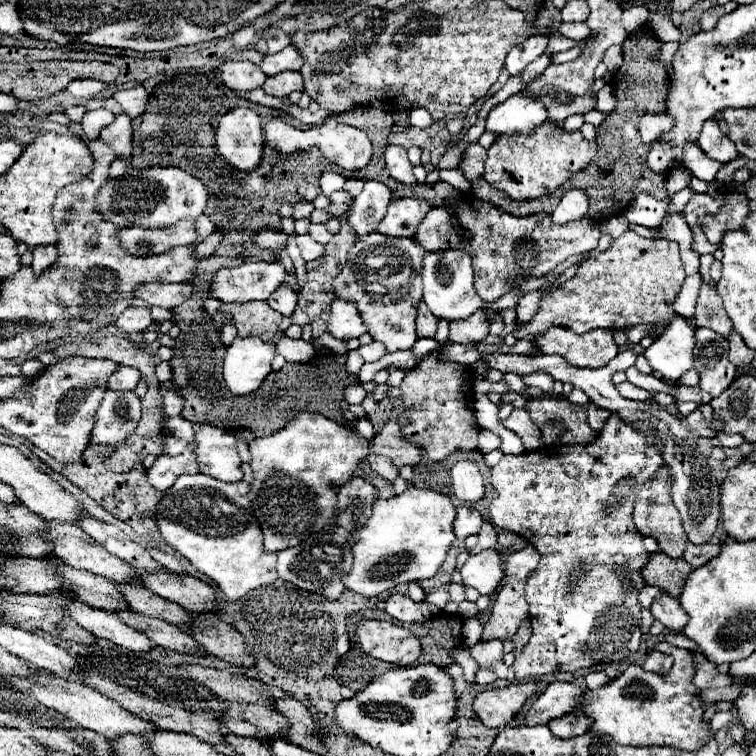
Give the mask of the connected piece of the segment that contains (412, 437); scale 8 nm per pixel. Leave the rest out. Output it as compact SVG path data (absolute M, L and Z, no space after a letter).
M449 345L439 347L437 351L421 357L417 367L405 371L405 379L401 383L403 411L397 415L397 419L389 419L373 441L371 451L387 455L397 467L417 465L421 459L421 449L433 461L445 459L455 449L477 449L479 425L475 421L471 399L473 397L471 367L439 359L439 353L447 349Z

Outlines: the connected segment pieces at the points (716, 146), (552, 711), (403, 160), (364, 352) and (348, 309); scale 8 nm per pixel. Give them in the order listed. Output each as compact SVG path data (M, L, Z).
M711 119L703 125L703 131L701 131L701 137L697 143L705 151L705 155L715 159L715 161L727 163L727 161L733 161L737 157L735 143L731 143L731 139L719 129L715 119Z
M551 683L529 707L523 711L523 721L529 727L545 725L547 721L567 715L573 711L573 705L581 699L583 689L573 683Z
M387 145L385 147L385 163L387 163L387 169L389 169L393 179L397 179L401 183L407 183L407 185L415 185L413 165L407 159L407 149L405 147Z
M369 343L369 345L363 345L363 347L359 347L357 349L359 351L359 355L365 359L365 361L377 361L377 359L381 359L383 355L385 355L385 347L383 347L383 343Z
M335 299L329 309L329 333L337 339L353 339L363 333L367 333L367 327L363 325L357 307L353 301L339 301Z

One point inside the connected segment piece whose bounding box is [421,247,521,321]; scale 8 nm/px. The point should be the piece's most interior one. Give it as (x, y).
(448, 290)

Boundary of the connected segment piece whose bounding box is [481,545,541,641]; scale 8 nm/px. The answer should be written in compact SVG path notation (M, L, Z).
M531 545L523 547L523 549L517 551L517 553L509 553L509 555L505 557L505 563L503 563L505 577L503 577L503 581L501 581L503 585L499 587L499 593L497 593L497 597L495 597L495 603L493 603L493 609L491 609L491 617L489 617L489 621L485 623L485 631L483 631L481 641L491 641L491 639L509 641L509 639L515 635L519 623L529 617L529 605L527 605L527 601L525 601L525 581L527 581L527 577L535 571L535 567L539 565L539 559L541 559L539 551L535 551L535 547L531 547Z

